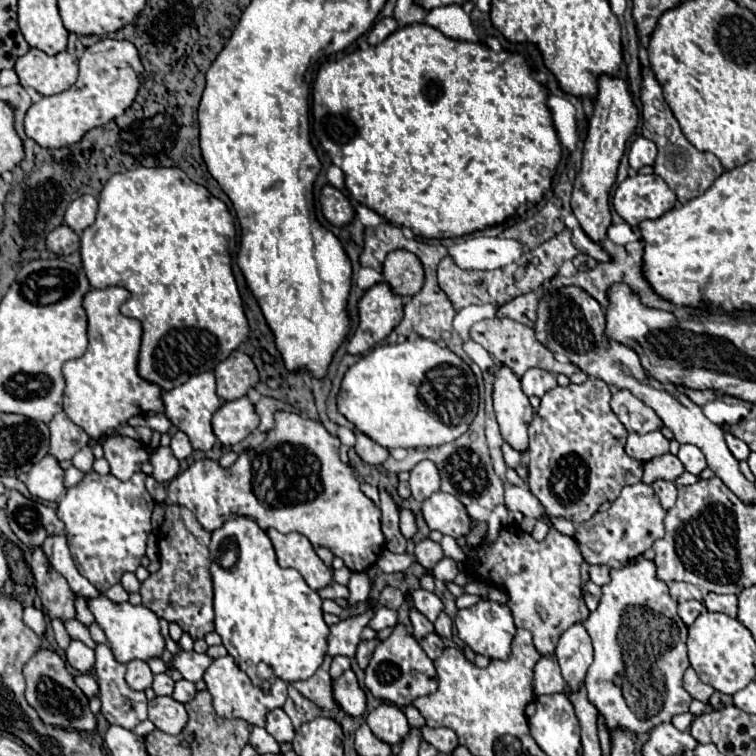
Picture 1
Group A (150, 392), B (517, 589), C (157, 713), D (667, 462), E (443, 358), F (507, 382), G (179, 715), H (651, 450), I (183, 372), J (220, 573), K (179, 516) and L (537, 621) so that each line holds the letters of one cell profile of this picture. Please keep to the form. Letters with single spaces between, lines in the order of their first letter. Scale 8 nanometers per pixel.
A
B L
C G
D
E
F
H
I
J
K

